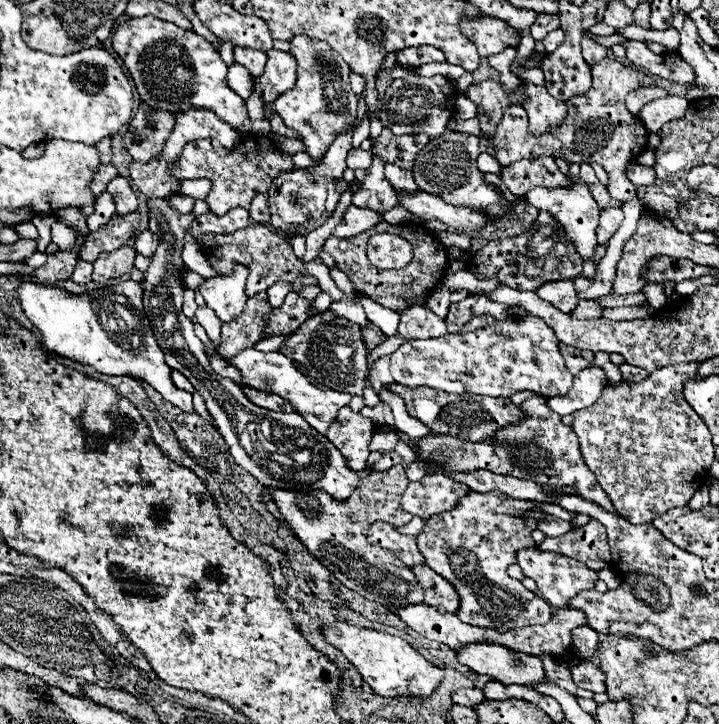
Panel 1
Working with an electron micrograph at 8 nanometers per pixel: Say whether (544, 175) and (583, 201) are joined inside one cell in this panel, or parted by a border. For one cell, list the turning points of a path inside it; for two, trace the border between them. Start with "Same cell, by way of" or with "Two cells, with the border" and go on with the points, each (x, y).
Two cells, with the border (524, 197), (529, 190), (539, 186), (548, 189), (571, 186), (569, 178)

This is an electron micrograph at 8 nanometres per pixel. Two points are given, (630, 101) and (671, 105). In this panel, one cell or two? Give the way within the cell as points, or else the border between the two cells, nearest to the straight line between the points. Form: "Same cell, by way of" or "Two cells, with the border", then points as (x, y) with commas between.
Two cells, with the border (638, 117), (638, 113), (641, 111), (641, 108), (645, 104), (648, 104), (649, 102), (656, 100), (657, 98), (662, 98), (668, 95)

